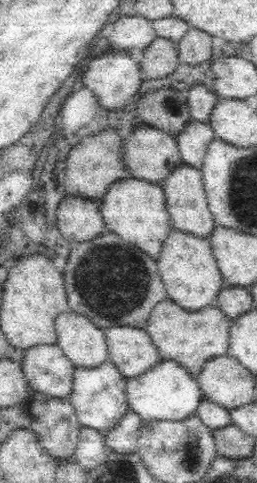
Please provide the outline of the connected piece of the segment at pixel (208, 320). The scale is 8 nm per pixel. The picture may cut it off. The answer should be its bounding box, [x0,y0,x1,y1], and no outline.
[145,299,232,376]

